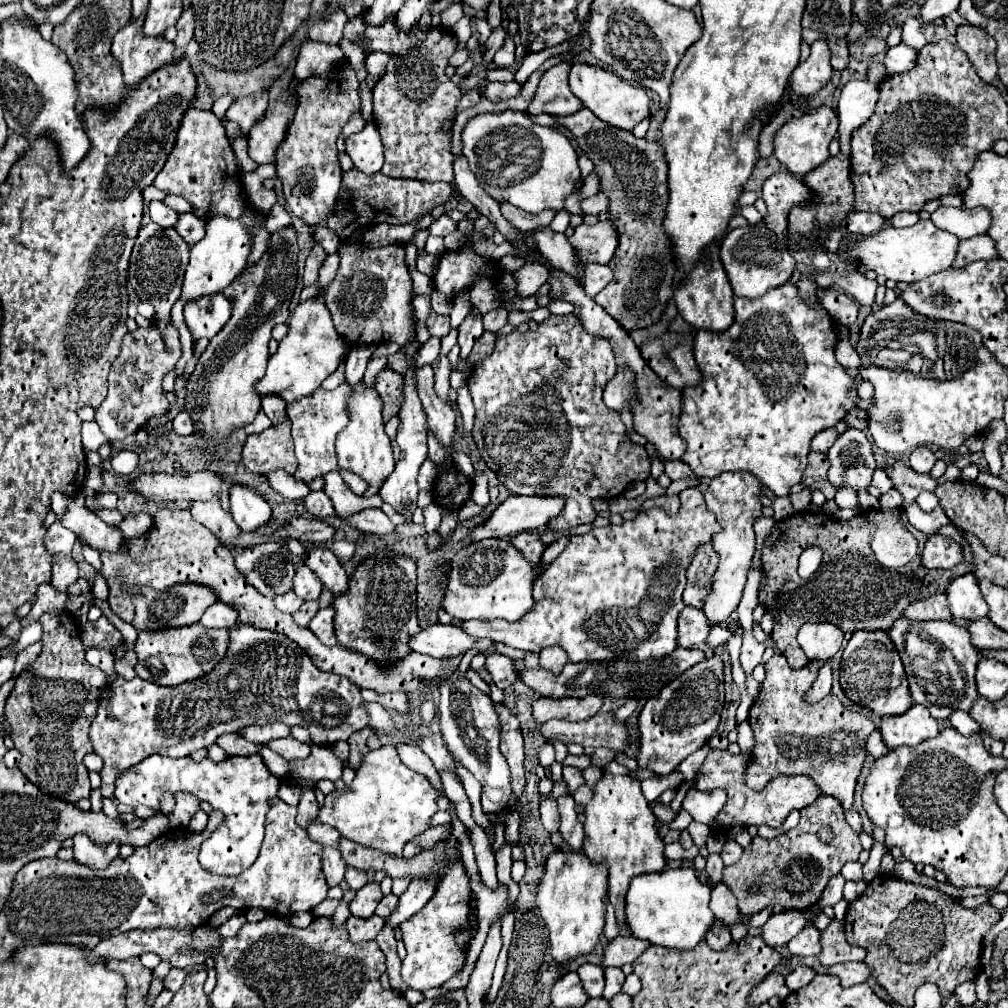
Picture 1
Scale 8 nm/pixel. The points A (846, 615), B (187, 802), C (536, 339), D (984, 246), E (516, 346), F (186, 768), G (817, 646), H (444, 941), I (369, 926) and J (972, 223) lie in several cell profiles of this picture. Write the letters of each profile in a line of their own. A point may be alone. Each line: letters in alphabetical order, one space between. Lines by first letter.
A
B
C E
D
F
G
H
I
J

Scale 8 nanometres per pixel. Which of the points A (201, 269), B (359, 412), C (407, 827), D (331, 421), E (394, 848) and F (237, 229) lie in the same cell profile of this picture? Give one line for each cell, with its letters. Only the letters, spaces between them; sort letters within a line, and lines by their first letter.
A F
B
C E
D

